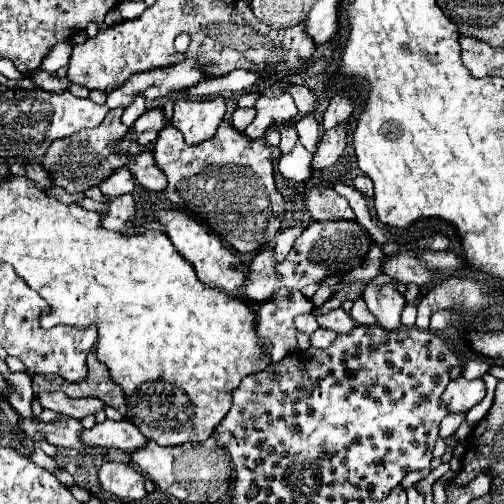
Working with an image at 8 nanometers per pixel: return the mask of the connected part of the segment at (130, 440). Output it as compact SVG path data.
M106 420L102 424L96 424L94 428L84 432L84 442L98 448L120 448L124 452L134 452L134 448L142 448L142 444L148 444L150 440L128 420L112 422Z

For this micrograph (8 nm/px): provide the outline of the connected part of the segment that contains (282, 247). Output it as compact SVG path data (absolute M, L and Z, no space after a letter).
M300 222L300 224L292 226L292 228L282 230L282 232L276 236L274 252L276 252L276 260L278 260L278 262L282 262L282 260L284 260L284 256L286 256L286 254L290 252L290 248L292 248L294 240L300 236L300 232L302 232L306 226L308 226L308 222Z

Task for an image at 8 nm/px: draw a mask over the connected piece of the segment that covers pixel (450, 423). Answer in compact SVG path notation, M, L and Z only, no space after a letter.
M466 413L448 414L440 424L440 437L451 436L466 419Z

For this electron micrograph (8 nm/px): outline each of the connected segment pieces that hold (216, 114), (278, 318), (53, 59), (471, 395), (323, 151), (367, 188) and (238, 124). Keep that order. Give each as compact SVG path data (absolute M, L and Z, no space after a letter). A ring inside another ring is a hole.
M222 96L210 100L176 100L172 126L182 132L188 144L200 144L214 136L224 112L226 104Z
M280 288L270 300L266 300L258 310L258 338L262 340L262 354L270 358L270 362L282 360L286 354L296 352L296 328L294 318L298 314L308 314L314 310L310 298L306 298L300 290Z
M70 42L56 44L56 46L50 50L50 56L46 56L46 60L42 60L42 64L40 64L38 70L44 70L44 72L56 72L58 68L62 68L62 66L68 64L70 52L72 52L72 44L70 44Z
M462 374L454 380L450 380L446 392L442 394L442 400L446 402L450 412L464 412L476 406L486 396L486 384L482 378L466 380Z
M346 126L332 128L332 130L322 134L322 138L316 146L314 158L312 158L312 168L314 170L330 168L342 156L342 152L346 148L346 134L348 134Z
M364 174L354 178L354 188L356 188L358 192L362 192L366 198L372 198L372 196L374 196L374 192L372 192L372 184L370 184L370 178L364 176Z
M238 108L238 110L234 110L234 114L232 114L232 126L234 126L236 130L244 132L246 126L250 124L250 120L254 120L254 116L256 116L256 110L254 110L254 108Z

